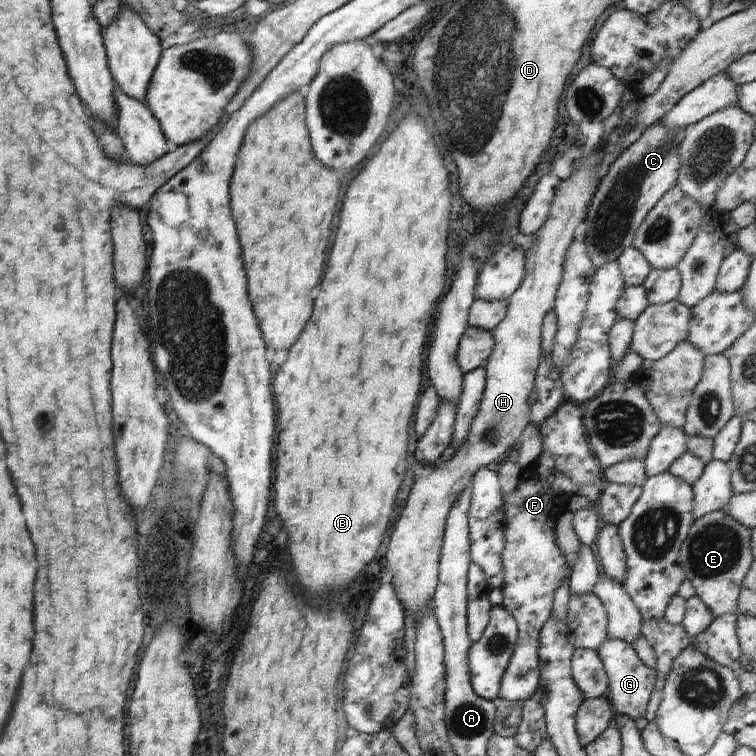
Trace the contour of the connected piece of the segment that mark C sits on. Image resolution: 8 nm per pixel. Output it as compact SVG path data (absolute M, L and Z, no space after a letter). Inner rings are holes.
M652 124L612 162L607 174L600 180L585 216L584 242L596 269L614 262L631 246L648 212L670 188L676 186L678 170L682 166L678 146L688 132L688 126L682 130L670 130L666 124Z

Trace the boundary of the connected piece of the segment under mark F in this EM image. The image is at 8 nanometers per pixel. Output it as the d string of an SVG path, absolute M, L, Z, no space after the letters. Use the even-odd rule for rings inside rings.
M567 399L560 404L560 408L540 426L542 450L538 457L521 471L516 488L510 492L510 496L502 496L503 520L502 532L504 532L504 548L502 548L502 586L503 600L501 606L514 618L519 634L510 663L503 675L498 698L526 703L538 689L539 661L538 646L539 633L542 626L553 616L553 597L562 580L570 576L564 556L556 544L555 528L556 517L567 510L568 501L578 494L582 486L596 486L600 492L604 492L609 480L601 472L602 467L591 454L584 428L584 412L582 406L574 404Z

